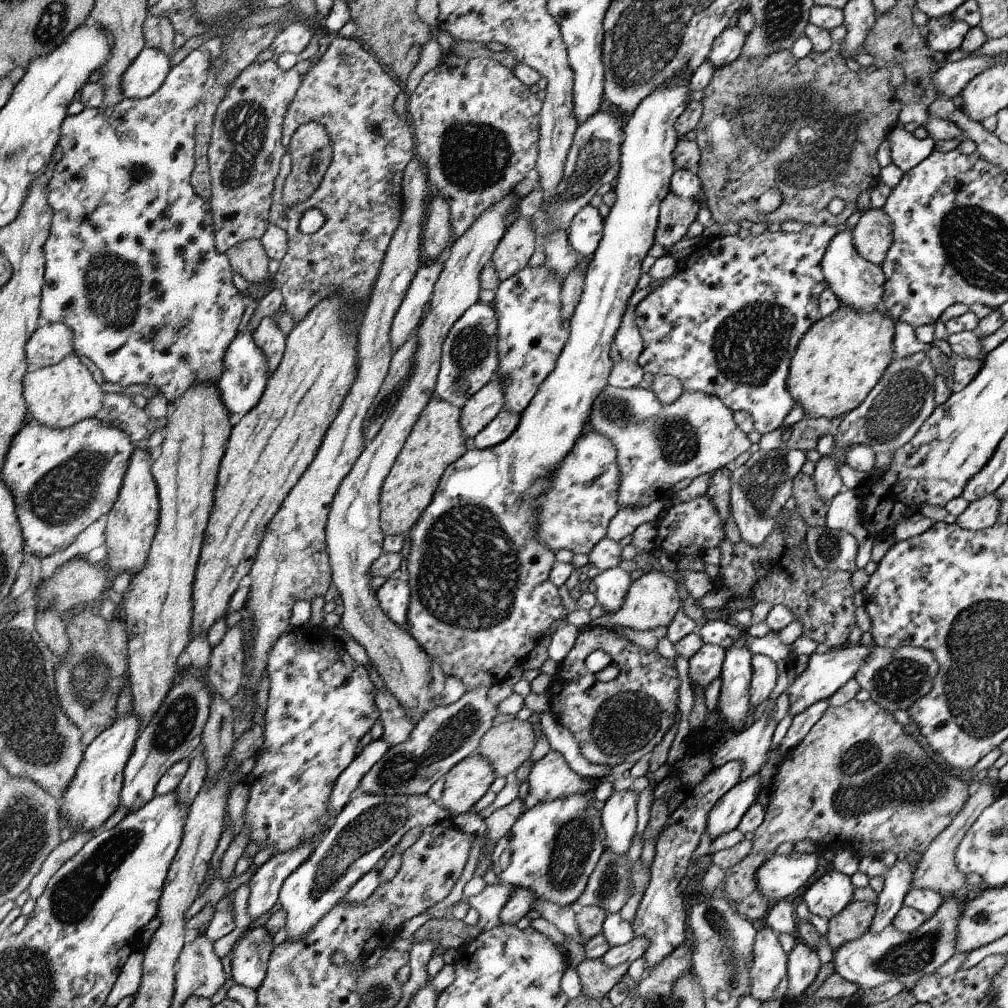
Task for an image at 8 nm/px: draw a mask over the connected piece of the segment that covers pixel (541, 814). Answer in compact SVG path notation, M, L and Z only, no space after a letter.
M566 794L564 798L550 802L531 803L530 808L514 822L512 828L494 848L492 869L501 883L515 888L530 888L536 892L538 899L546 900L560 906L571 906L577 903L597 864L604 854L605 828L601 820L601 805L594 799L588 800L586 794Z

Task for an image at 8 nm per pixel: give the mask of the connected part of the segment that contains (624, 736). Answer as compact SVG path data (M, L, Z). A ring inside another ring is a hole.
M588 626L581 629L575 645L561 662L558 674L553 676L547 694L549 706L554 719L575 736L579 743L581 754L592 765L620 765L620 762L635 762L642 758L642 754L650 754L656 744L664 738L664 734L674 726L678 714L678 672L674 668L674 661L664 658L658 651L647 651L638 646L614 628L607 626ZM602 650L610 654L611 660L620 666L619 676L608 683L600 683L595 674L586 667L586 658L594 652Z

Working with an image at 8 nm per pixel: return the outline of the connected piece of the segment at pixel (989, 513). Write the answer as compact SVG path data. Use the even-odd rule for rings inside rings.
M994 494L978 498L956 518L956 523L966 530L978 532L994 526L1000 510L1000 500Z

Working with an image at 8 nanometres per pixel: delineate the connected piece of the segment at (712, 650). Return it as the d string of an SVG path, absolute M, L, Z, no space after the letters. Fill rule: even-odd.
M704 644L689 660L688 676L691 682L702 690L703 696L705 688L721 675L725 651L718 645Z

